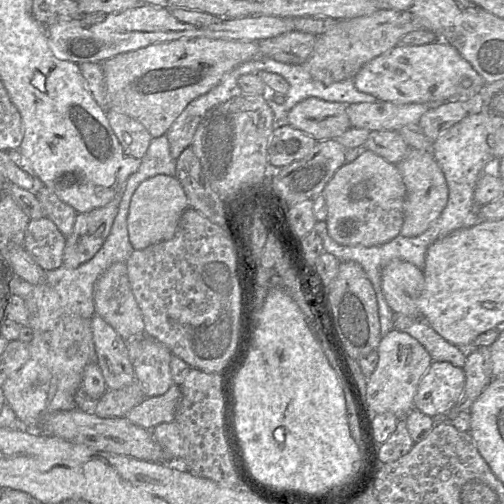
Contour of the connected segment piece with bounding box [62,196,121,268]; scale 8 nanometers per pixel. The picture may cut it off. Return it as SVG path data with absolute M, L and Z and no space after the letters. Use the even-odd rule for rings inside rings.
M115 196L103 207L76 215L72 232L65 241L62 266L77 268L99 251L111 230L120 197Z

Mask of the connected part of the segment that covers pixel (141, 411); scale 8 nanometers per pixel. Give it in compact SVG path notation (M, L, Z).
M173 383L163 395L145 397L124 417L145 429L152 429L161 423L172 422L176 415L180 397L180 386Z

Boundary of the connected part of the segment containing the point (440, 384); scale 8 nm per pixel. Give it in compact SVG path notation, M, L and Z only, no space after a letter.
M432 361L421 378L414 396L414 408L434 419L445 415L464 392L465 373L450 362Z

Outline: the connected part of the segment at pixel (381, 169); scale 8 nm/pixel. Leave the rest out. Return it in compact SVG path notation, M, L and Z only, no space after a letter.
M371 150L342 165L324 187L328 234L344 246L378 246L400 235L404 222L406 187L396 164Z

